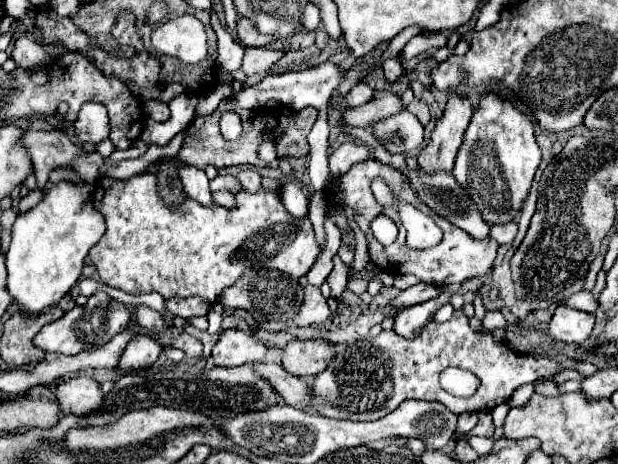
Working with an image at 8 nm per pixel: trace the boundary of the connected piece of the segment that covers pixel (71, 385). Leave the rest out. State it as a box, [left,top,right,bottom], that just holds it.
[53,376,103,418]

